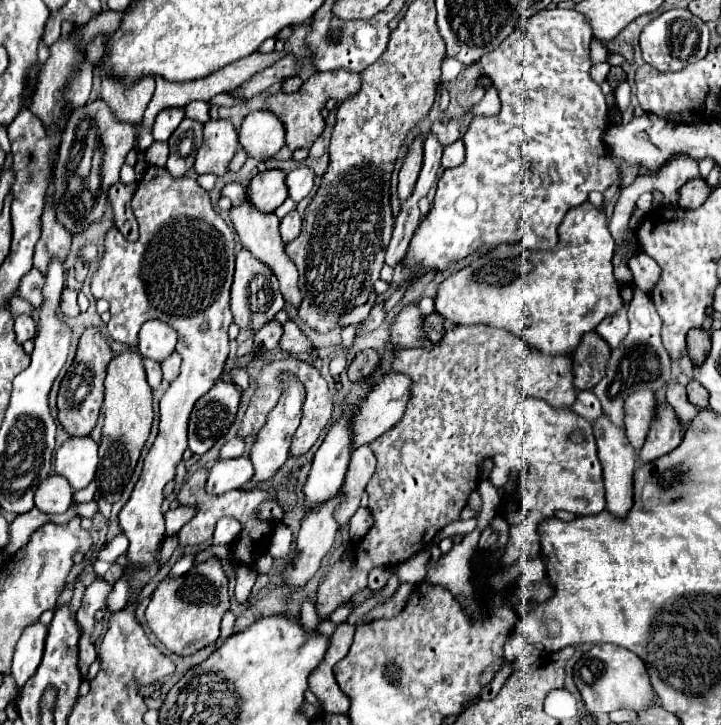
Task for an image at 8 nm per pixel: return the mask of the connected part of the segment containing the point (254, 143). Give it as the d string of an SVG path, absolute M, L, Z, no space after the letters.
M252 111L244 117L242 129L238 133L240 147L248 151L250 157L274 157L284 147L286 129L280 117L272 111Z

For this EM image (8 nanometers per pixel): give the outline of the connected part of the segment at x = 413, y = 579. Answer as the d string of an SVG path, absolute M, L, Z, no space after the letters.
M426 549L422 553L418 553L416 557L408 559L406 563L400 563L398 569L396 569L396 575L398 575L400 583L410 583L410 585L420 583L424 579L424 573L426 573L424 561L428 561L428 557L430 557L430 553Z

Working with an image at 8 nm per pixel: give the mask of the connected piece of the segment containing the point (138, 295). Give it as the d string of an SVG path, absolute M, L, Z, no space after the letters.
M148 165L144 169L144 175L138 181L136 193L132 197L132 211L140 227L140 237L136 241L128 241L116 227L108 231L104 243L104 257L100 261L98 271L92 277L92 295L96 299L106 299L110 303L112 317L106 329L112 339L136 347L140 327L148 319L158 319L172 325L178 331L178 355L182 357L182 371L170 383L168 391L160 401L160 433L144 459L144 469L132 491L132 497L118 515L120 527L124 535L130 539L128 561L142 563L148 567L148 571L140 573L134 581L134 587L142 587L158 571L158 551L164 541L164 515L160 511L160 505L164 501L162 489L168 481L174 479L176 465L188 447L190 413L196 401L204 393L208 393L216 379L222 375L224 363L228 359L228 325L232 323L230 285L234 275L234 237L224 219L212 209L208 193L196 183L196 179L190 177L172 179L166 167Z

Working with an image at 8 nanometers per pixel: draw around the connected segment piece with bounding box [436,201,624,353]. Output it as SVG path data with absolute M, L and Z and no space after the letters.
M588 201L584 205L578 205L574 209L570 209L564 217L564 221L560 223L560 243L552 249L552 251L530 251L530 249L524 249L522 245L498 245L496 249L492 249L492 253L486 253L486 255L480 255L478 259L474 259L472 265L460 269L458 273L450 275L446 281L440 283L438 287L438 295L436 295L436 311L444 317L444 319L450 319L454 321L456 325L474 325L474 323L484 323L484 325L492 325L492 327L500 327L500 329L506 329L518 337L522 337L524 341L528 341L528 345L536 345L536 349L540 351L546 351L546 353L570 353L576 349L576 345L580 343L582 335L588 333L588 331L594 331L606 317L610 317L612 313L616 313L618 309L624 307L624 301L622 301L622 295L620 295L620 285L614 277L614 271L612 271L612 255L616 251L616 243L608 231L608 219L606 215L602 213L602 209L596 209L592 207Z

